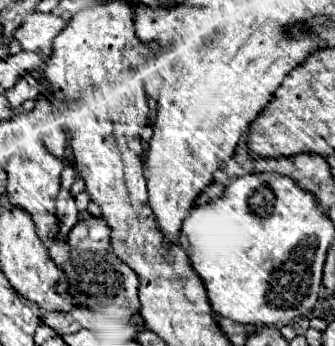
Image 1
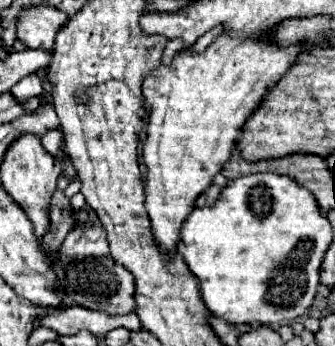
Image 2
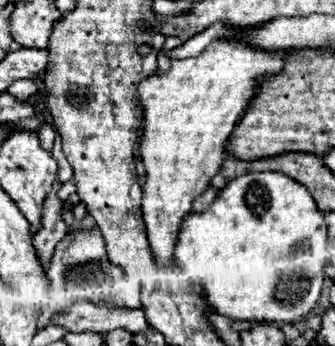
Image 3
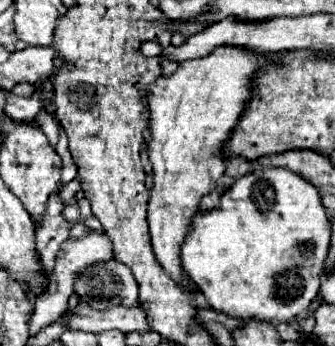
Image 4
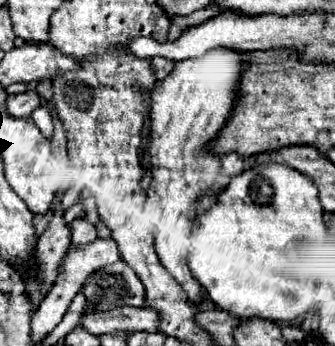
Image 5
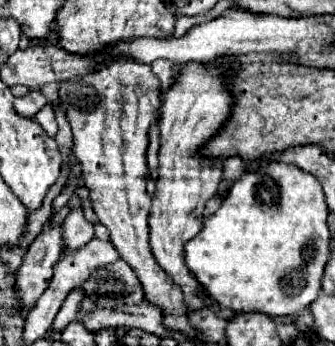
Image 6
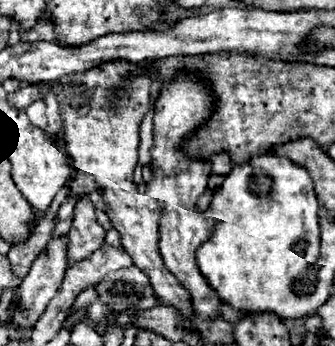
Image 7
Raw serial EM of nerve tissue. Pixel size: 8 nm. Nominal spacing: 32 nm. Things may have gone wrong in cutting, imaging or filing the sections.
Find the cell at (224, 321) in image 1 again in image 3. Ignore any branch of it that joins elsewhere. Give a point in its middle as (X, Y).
(229, 331)

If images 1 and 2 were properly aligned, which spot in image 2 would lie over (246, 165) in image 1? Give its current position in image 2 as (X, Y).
(242, 167)

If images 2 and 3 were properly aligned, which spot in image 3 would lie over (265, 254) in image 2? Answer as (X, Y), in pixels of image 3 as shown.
(261, 256)

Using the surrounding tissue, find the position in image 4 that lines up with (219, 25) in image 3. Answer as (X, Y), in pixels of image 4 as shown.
(224, 25)

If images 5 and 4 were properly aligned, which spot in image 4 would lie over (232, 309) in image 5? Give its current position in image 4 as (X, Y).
(228, 307)

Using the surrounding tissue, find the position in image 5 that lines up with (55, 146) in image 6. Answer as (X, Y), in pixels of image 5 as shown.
(50, 146)

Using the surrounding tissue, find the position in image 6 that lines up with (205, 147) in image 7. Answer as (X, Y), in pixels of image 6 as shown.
(215, 151)

